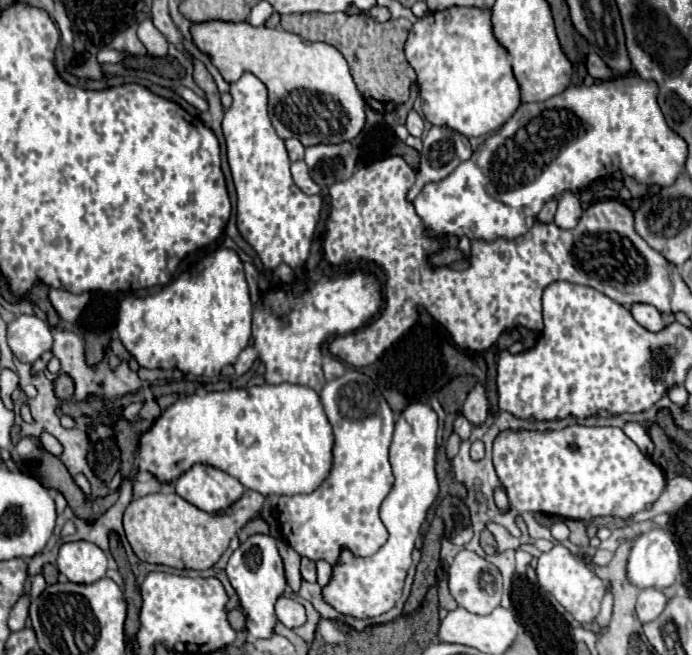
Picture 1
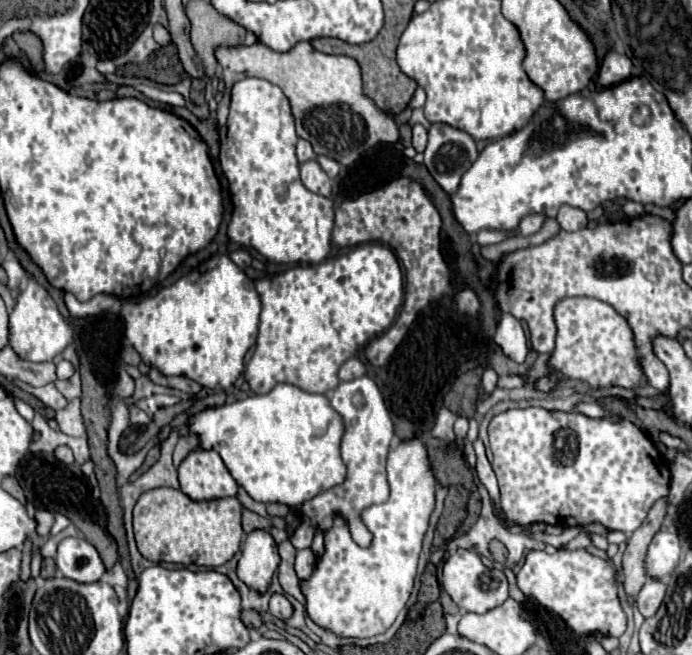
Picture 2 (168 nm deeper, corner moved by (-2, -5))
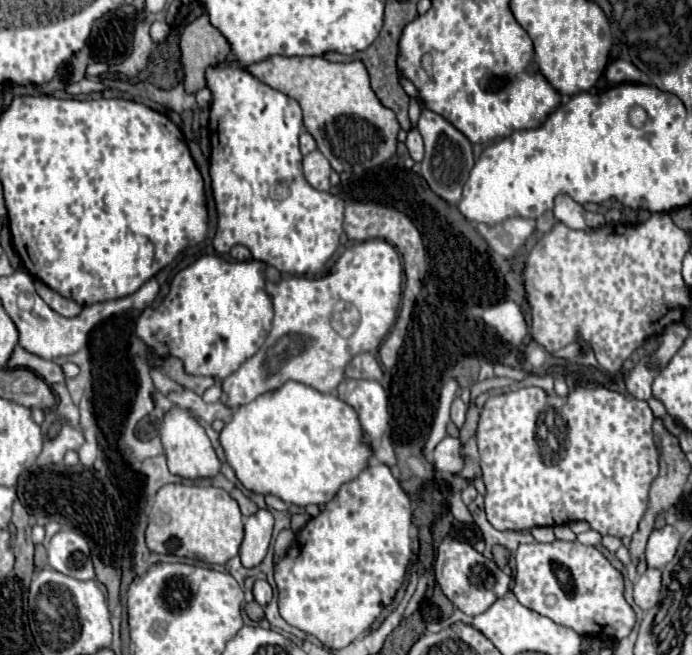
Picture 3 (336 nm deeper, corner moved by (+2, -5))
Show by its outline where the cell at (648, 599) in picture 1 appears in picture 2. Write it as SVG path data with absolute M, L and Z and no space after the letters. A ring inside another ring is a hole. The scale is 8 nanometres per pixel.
M648 579L646 585L642 587L642 591L638 593L638 599L636 599L638 611L640 611L644 617L654 615L654 613L658 611L658 607L662 605L664 593L666 593L666 585L664 585L662 581Z

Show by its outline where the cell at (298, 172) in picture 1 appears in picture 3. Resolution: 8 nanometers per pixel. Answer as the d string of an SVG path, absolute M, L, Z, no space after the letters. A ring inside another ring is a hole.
M312 151L304 157L304 175L308 183L320 191L330 189L330 163L320 151Z

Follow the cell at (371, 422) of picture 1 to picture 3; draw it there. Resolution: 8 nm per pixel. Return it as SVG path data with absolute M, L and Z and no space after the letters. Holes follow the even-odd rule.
M344 379L338 385L338 397L358 411L364 439L370 443L388 427L388 395L378 381L372 379Z

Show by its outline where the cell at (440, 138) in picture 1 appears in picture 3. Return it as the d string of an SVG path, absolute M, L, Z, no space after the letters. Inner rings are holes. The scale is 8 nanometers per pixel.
M422 109L422 115L418 119L418 131L424 137L426 145L426 155L422 159L422 177L440 199L444 199L450 205L456 205L462 197L462 187L474 167L470 141L452 123L448 123L442 115L430 109Z

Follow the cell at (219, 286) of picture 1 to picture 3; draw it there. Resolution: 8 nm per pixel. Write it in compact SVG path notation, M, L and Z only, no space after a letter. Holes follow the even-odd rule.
M204 255L196 259L192 265L182 269L170 283L170 293L162 301L160 307L144 309L138 323L136 335L144 339L156 353L170 353L184 361L184 369L190 375L208 375L216 379L224 379L234 373L248 357L252 357L272 327L272 303L270 295L266 295L266 263L264 261L224 261L214 255Z

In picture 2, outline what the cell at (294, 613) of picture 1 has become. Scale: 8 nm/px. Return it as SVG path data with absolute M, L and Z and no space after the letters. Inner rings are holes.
M272 595L270 599L270 613L280 619L280 621L286 621L292 617L294 609L292 609L292 603L284 597L284 595Z

